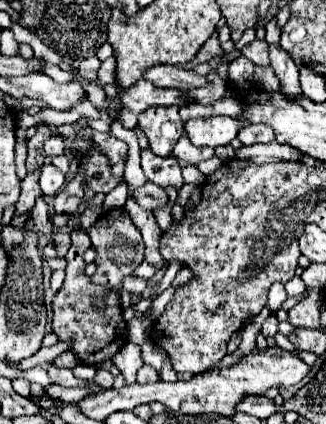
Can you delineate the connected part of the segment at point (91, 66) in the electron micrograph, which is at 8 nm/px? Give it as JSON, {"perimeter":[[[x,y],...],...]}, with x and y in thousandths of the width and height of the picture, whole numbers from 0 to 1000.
{"perimeter":[[[285,130],[285,134],[267,134],[267,139],[255,139],[255,144],[242,149],[230,182],[248,182],[248,186],[261,186],[261,191],[291,191],[291,186],[298,186],[304,153],[310,153],[310,144],[304,144],[291,130]]]}

